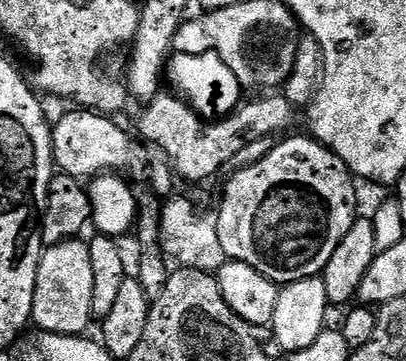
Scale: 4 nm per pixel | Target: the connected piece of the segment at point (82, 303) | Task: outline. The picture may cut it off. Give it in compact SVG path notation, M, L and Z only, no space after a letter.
M73 239L64 241L61 245L47 246L38 263L38 279L34 287L34 307L32 308L31 324L35 326L37 330L46 333L79 337L89 332L88 324L93 324L93 303L94 267L90 263L88 241L84 239Z

